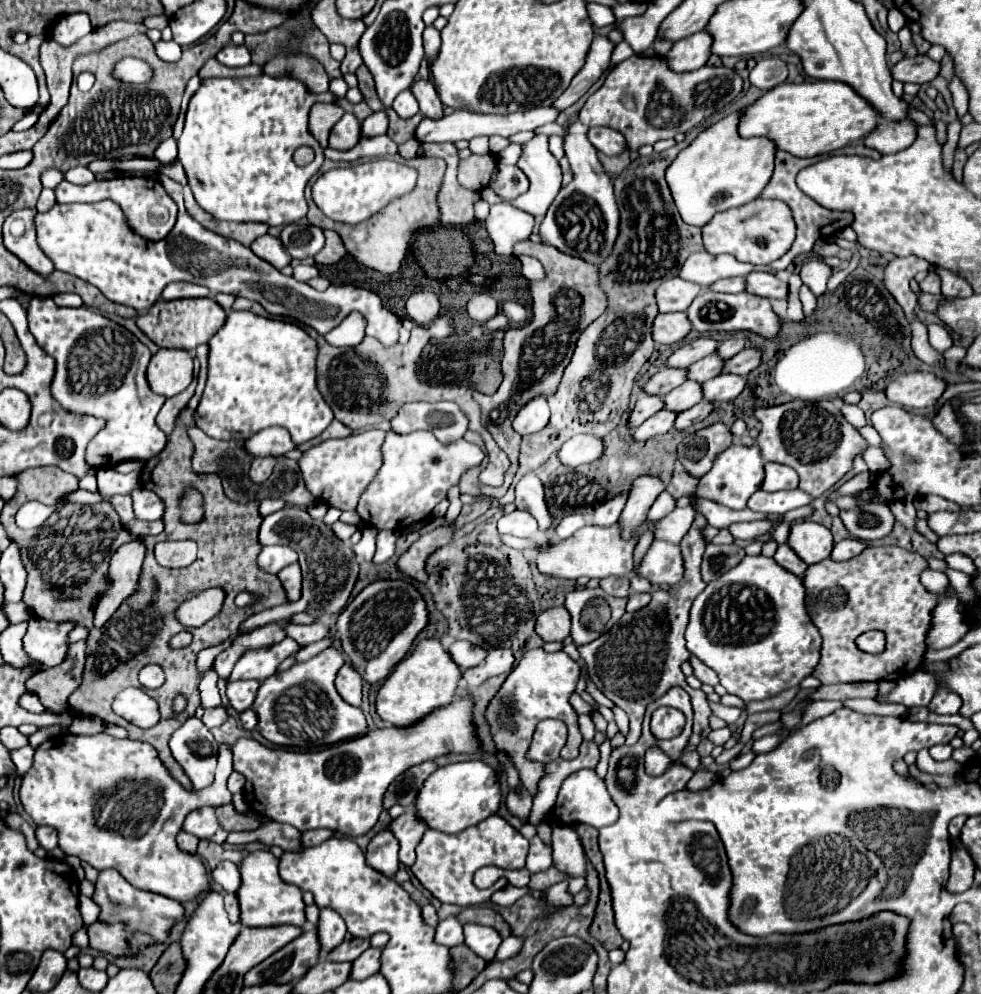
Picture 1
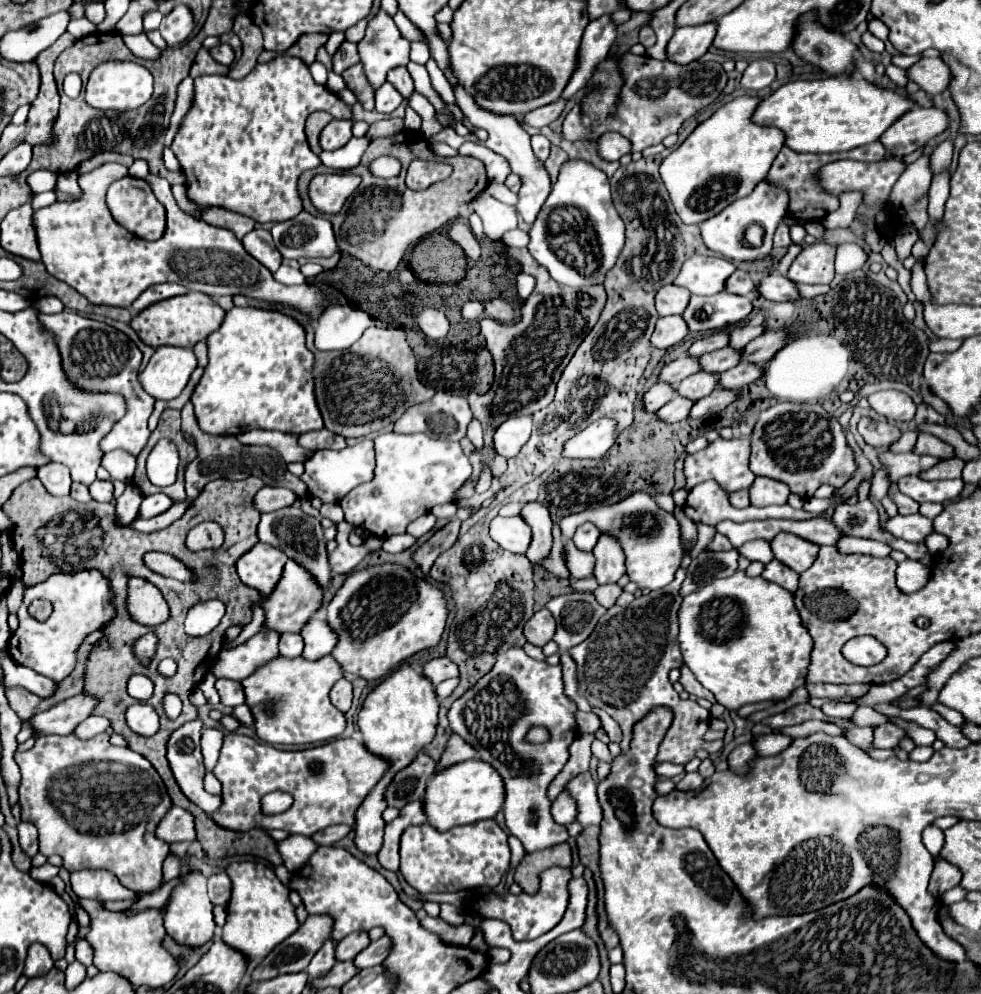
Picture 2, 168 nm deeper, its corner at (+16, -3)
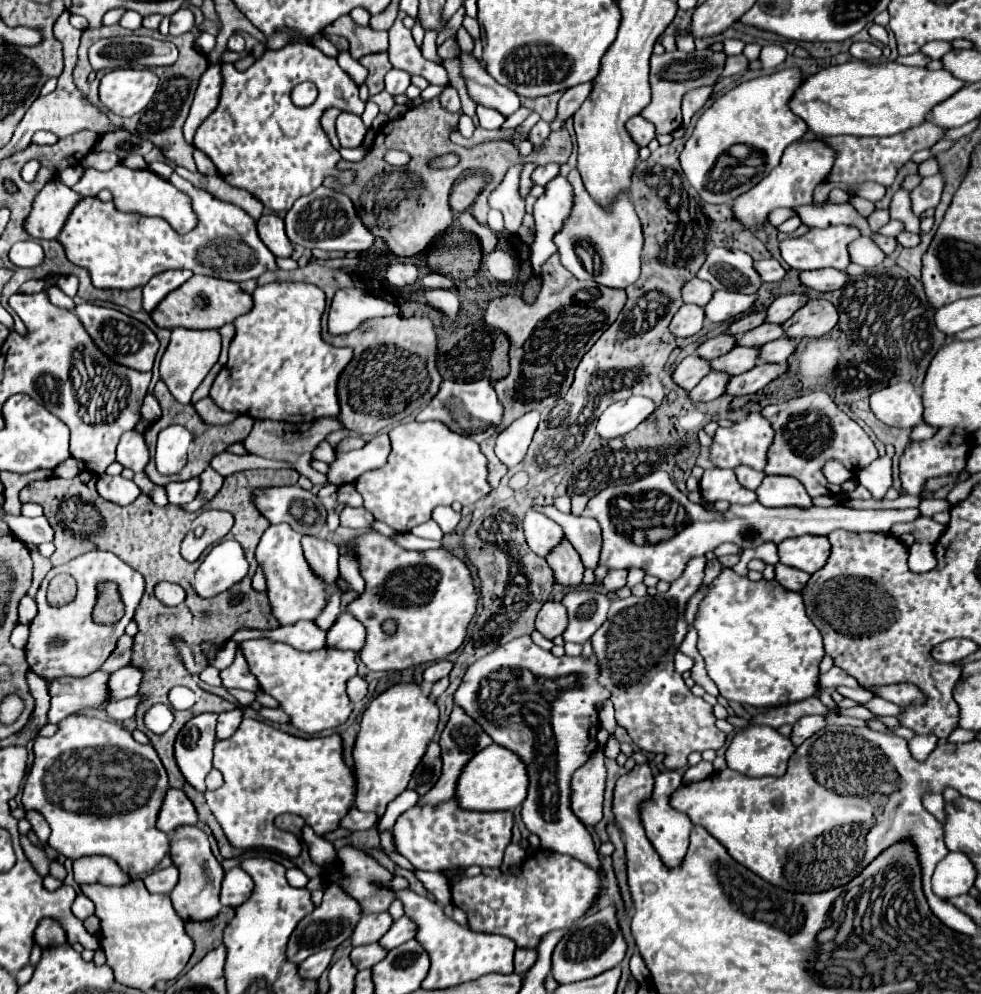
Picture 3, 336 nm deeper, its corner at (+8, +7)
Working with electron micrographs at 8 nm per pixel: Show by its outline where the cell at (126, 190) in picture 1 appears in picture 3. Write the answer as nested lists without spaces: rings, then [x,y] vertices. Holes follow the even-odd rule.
[[[116,165],[110,171],[86,169],[82,181],[72,187],[72,191],[82,193],[84,197],[98,195],[102,189],[108,189],[114,195],[116,209],[120,209],[120,211],[140,213],[140,215],[150,215],[150,217],[164,217],[172,225],[172,229],[178,233],[188,233],[196,227],[196,213],[192,209],[190,197],[186,193],[178,191],[170,181],[152,173],[150,169],[132,171],[132,169],[124,169],[124,165]]]

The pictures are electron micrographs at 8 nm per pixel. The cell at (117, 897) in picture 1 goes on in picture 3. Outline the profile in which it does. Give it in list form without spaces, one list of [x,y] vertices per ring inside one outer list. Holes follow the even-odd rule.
[[[100,855],[74,859],[76,883],[100,883],[100,885],[124,885],[128,875],[110,859]]]

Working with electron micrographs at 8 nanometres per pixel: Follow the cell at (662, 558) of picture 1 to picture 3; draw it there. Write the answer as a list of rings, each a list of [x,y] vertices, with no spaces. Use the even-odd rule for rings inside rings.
[[[656,471],[640,481],[628,485],[610,485],[592,497],[582,511],[582,517],[592,517],[602,527],[604,545],[600,552],[600,565],[608,569],[644,569],[662,581],[676,581],[692,557],[706,555],[722,543],[736,543],[742,551],[758,547],[768,541],[780,545],[784,539],[800,535],[828,535],[836,529],[848,531],[882,531],[888,533],[894,523],[914,521],[918,509],[874,511],[850,507],[812,507],[812,509],[768,509],[760,503],[730,505],[728,511],[718,513],[700,503],[692,503],[664,471]]]

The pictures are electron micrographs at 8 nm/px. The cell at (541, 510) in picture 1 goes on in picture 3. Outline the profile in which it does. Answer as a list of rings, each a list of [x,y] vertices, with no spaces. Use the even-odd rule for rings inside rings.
[[[564,539],[548,557],[548,565],[554,571],[556,583],[564,587],[580,587],[582,585],[582,575],[584,575],[584,565],[580,561],[580,555],[576,549],[570,545],[568,539]]]

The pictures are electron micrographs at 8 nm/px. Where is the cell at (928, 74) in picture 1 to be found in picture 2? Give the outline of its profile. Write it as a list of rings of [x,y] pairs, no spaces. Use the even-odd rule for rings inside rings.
[[[924,57],[918,63],[914,63],[910,69],[906,69],[906,75],[910,81],[918,83],[918,87],[928,95],[936,95],[944,91],[950,83],[950,71],[942,59]]]

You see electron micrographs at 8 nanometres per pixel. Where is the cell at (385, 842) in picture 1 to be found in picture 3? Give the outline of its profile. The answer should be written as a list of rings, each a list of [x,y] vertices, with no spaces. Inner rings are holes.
[[[400,683],[378,695],[362,715],[360,731],[354,741],[352,757],[356,767],[356,809],[384,813],[386,805],[396,799],[426,753],[438,725],[436,703],[422,693],[416,683]]]

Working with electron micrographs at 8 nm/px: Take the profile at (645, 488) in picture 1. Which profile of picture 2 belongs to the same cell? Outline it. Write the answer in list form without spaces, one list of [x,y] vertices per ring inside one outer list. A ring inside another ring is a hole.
[[[602,533],[592,553],[596,557],[594,577],[600,585],[602,583],[616,583],[626,573],[624,549],[614,535]]]

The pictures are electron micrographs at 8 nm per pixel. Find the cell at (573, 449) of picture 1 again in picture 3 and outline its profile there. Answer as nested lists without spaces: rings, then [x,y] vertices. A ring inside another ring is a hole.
[[[630,397],[612,403],[598,421],[598,435],[604,439],[614,439],[636,429],[656,411],[656,405],[648,397]]]

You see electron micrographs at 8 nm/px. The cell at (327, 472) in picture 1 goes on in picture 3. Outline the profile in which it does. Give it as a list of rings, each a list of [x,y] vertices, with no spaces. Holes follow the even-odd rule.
[[[386,433],[376,435],[366,443],[366,447],[348,451],[348,453],[336,453],[336,461],[330,465],[328,479],[334,485],[354,483],[362,473],[382,467],[388,461],[390,455],[390,437]]]

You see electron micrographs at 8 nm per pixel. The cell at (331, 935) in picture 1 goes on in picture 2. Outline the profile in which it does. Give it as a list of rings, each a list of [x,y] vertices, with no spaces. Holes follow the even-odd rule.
[[[326,939],[324,945],[318,949],[318,953],[312,957],[310,965],[306,967],[306,973],[308,973],[310,977],[322,975],[322,973],[326,973],[334,963],[336,963],[336,961],[334,961],[334,945],[332,945],[330,939]]]

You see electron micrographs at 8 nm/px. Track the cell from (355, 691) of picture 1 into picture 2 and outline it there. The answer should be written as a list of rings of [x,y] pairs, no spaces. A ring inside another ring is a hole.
[[[338,679],[336,685],[332,687],[330,691],[330,701],[342,711],[346,713],[350,709],[350,703],[352,703],[352,683],[348,679]]]

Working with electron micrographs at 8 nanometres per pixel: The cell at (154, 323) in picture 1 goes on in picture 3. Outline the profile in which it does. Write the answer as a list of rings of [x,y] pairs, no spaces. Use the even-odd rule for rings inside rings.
[[[194,275],[184,283],[176,293],[170,293],[156,311],[152,311],[152,319],[158,327],[174,329],[174,327],[186,327],[186,329],[218,329],[226,323],[232,323],[236,317],[248,313],[252,309],[252,295],[242,291],[242,287],[234,281]]]

